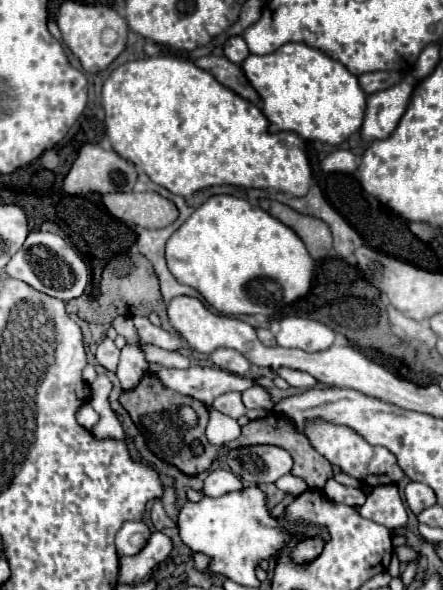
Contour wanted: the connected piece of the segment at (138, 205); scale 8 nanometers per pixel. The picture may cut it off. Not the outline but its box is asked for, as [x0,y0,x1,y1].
[103,193,179,229]

